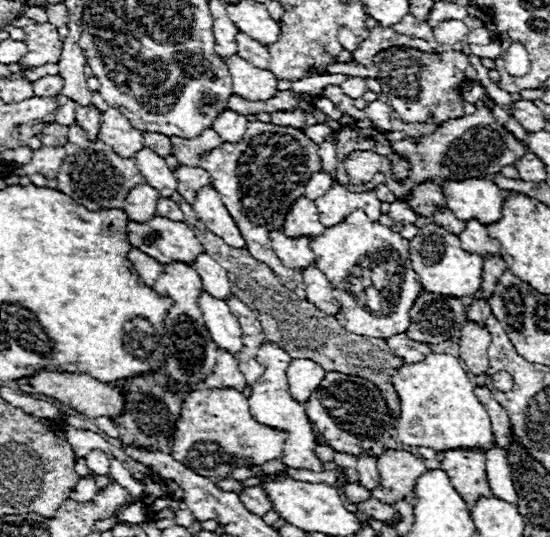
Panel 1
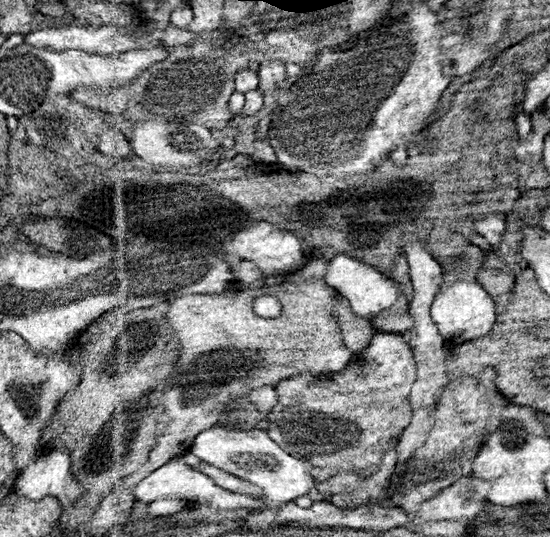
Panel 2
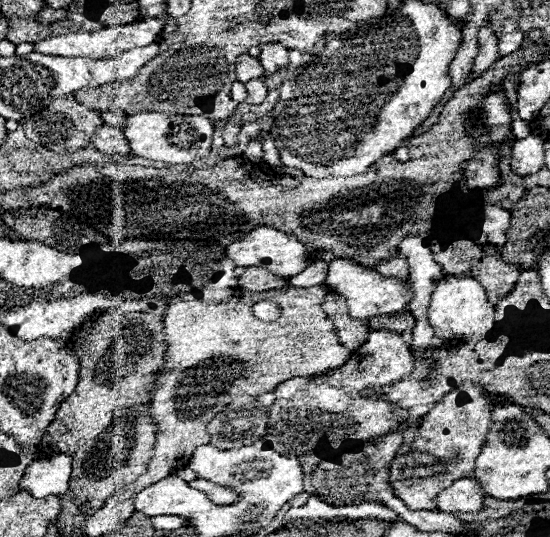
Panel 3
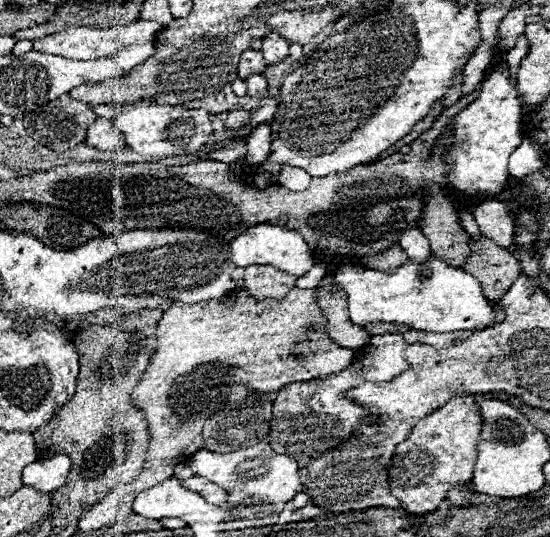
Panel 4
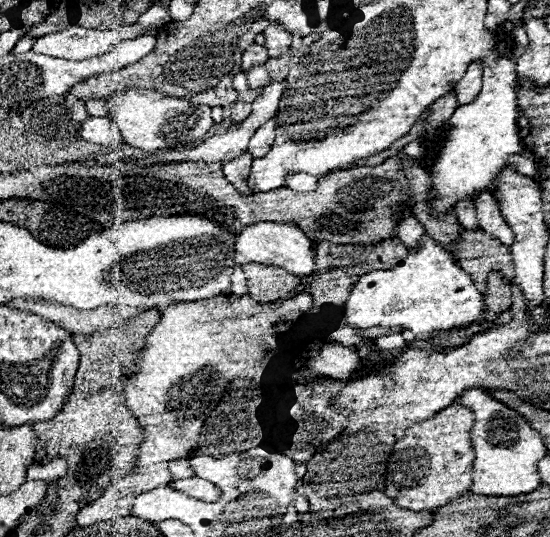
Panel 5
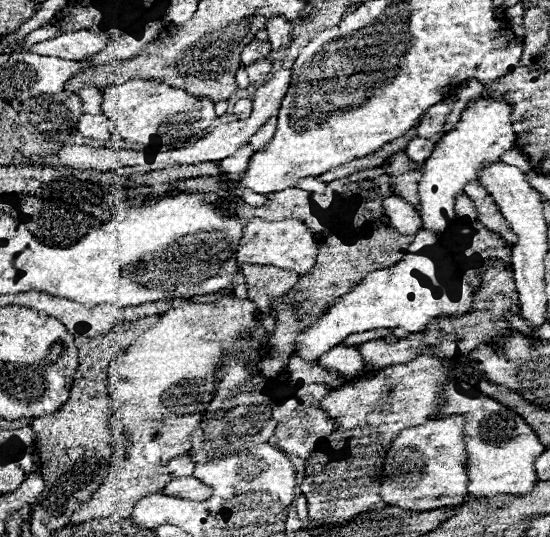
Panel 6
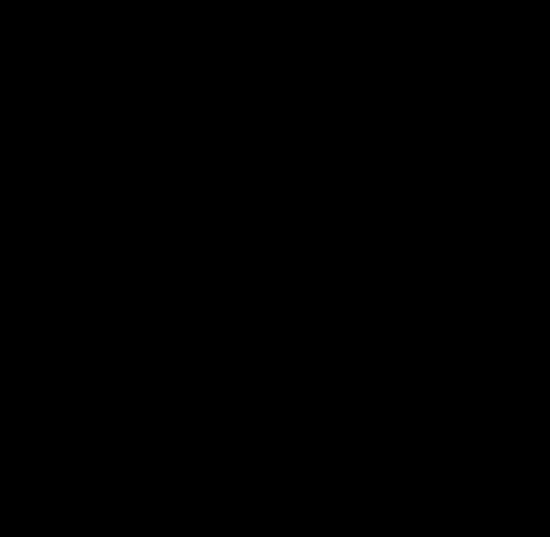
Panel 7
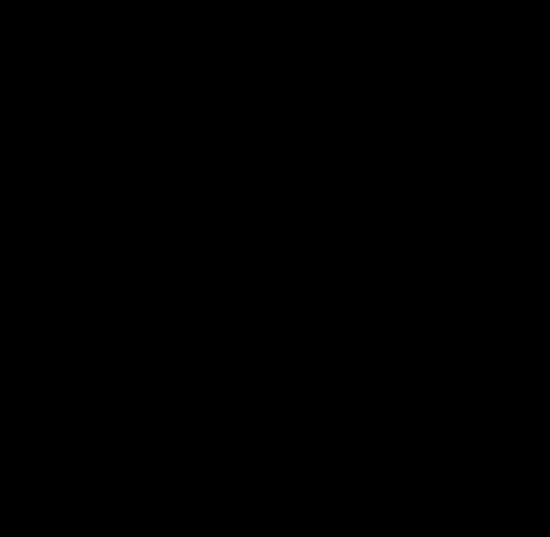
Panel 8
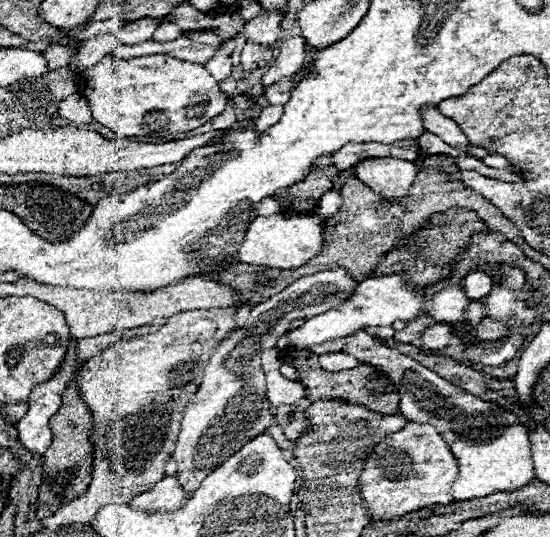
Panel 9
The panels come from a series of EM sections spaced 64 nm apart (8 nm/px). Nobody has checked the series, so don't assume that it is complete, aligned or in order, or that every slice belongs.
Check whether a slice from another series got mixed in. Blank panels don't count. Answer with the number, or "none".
1

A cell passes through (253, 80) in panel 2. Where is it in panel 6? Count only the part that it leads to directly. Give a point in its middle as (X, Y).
(256, 50)

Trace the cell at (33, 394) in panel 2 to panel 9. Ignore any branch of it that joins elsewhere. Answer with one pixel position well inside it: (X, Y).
(5, 347)

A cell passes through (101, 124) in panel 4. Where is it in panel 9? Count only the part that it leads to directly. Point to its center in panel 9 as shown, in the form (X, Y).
(75, 108)

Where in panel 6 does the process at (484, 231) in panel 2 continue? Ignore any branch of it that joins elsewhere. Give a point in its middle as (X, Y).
(488, 213)

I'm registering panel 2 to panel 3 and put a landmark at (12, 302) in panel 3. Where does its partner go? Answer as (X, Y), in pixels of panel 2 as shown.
(22, 306)

